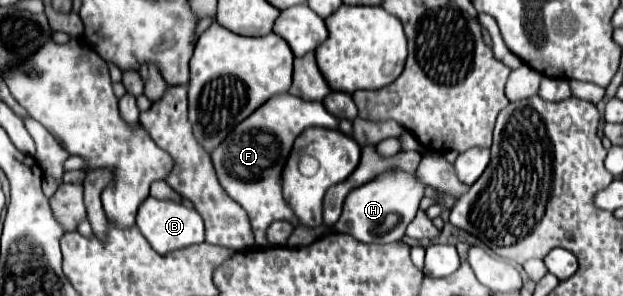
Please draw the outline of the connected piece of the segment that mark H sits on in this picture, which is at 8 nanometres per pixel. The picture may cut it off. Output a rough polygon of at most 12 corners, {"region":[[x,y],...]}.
{"region":[[385,172],[349,192],[333,228],[359,242],[403,240],[425,186]]}

